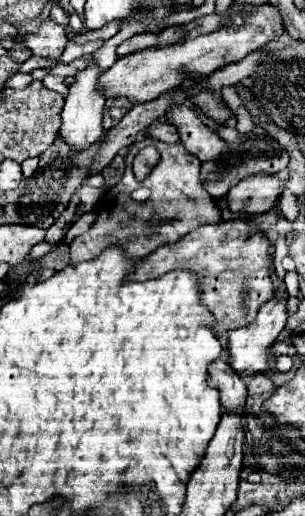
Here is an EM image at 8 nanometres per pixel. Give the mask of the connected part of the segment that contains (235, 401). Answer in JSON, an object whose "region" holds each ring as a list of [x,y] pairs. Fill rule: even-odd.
{"region":[[[222,354],[222,358],[210,366],[210,386],[214,386],[214,378],[218,378],[216,388],[220,390],[222,410],[224,412],[244,412],[248,388],[242,382],[242,378],[228,366],[226,354]]]}

